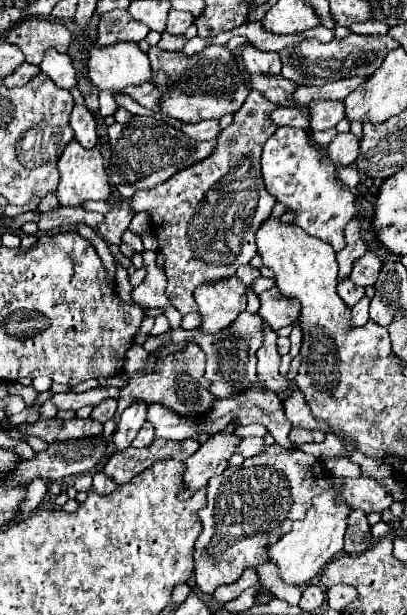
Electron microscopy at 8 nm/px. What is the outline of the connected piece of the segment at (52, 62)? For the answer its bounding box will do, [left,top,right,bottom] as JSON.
[39,48,77,90]

